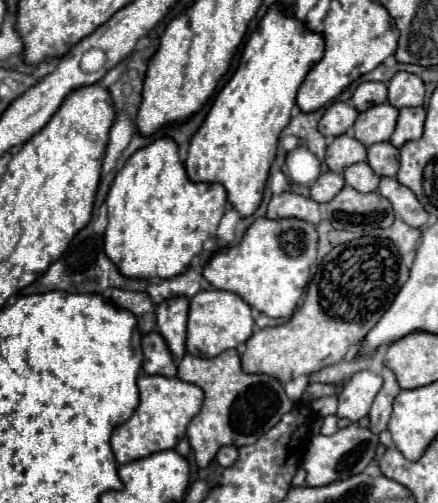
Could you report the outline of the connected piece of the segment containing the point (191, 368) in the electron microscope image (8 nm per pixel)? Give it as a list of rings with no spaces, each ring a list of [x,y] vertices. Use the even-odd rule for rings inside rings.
[[[226,350],[216,358],[196,358],[186,354],[178,362],[178,378],[204,390],[202,408],[186,430],[186,438],[194,450],[198,468],[206,468],[216,458],[220,446],[242,448],[246,444],[254,444],[254,440],[264,436],[294,406],[276,378],[242,372],[236,350]]]

